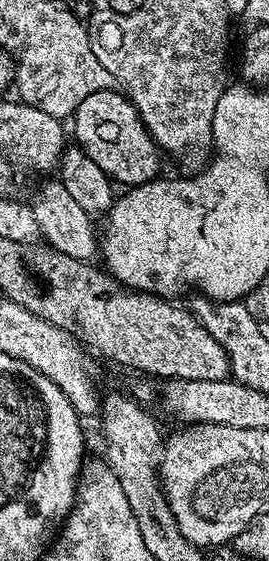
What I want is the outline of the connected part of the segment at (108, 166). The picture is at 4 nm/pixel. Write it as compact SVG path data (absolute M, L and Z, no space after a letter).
M116 87L104 88L78 99L77 109L71 117L72 139L74 136L77 139L76 147L118 185L132 186L156 180L162 175L162 149L158 147L153 133L146 126L132 99L124 91L117 91Z

